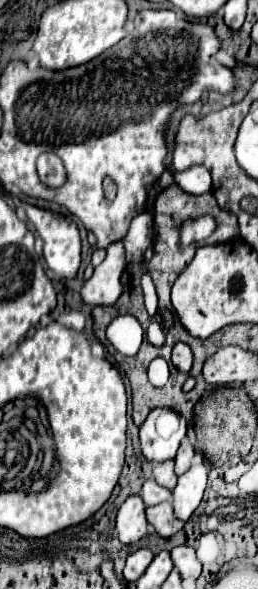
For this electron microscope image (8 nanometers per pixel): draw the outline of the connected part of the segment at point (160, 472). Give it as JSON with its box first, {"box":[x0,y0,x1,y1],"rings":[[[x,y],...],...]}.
{"box":[154,461,176,489],"rings":[[[164,461],[160,465],[154,465],[154,479],[158,485],[166,487],[166,489],[174,489],[176,487],[176,475],[174,475],[174,461]]]}

